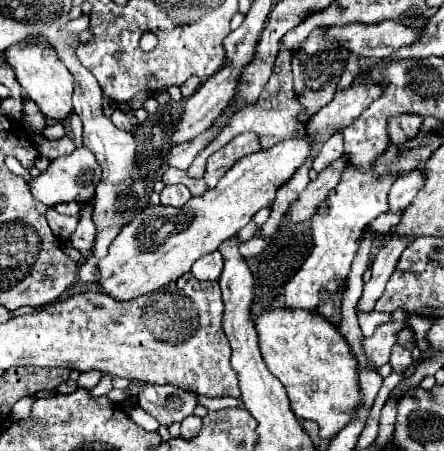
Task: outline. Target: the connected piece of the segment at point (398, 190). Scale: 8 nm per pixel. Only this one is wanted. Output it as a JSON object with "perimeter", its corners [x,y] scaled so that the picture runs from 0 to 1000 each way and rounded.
{"perimeter":[[[946,373],[928,377],[914,390],[901,390],[883,408],[883,417],[878,417],[878,435],[874,435],[878,466],[892,470],[892,475],[901,475],[932,443],[932,435],[941,430],[941,421],[955,412],[955,399],[959,399],[959,386]]]}

